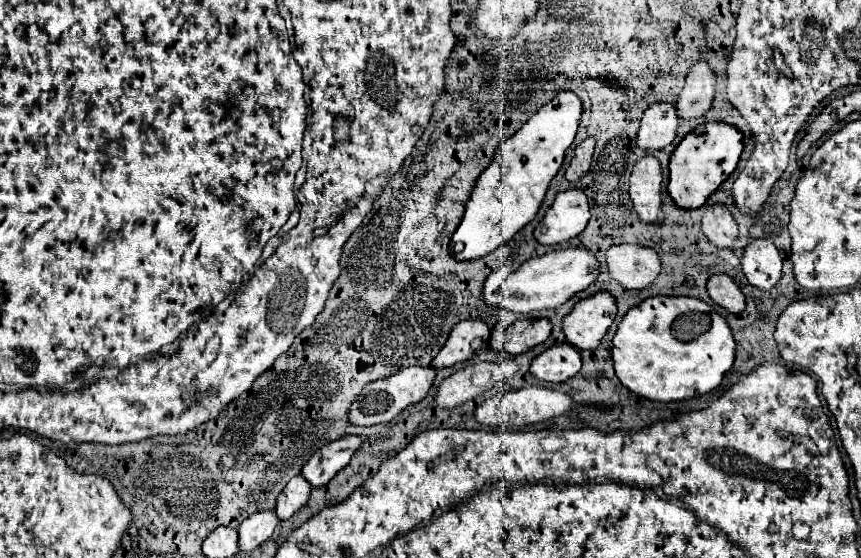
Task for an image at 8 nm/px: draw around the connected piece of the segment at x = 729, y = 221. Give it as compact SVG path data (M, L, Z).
M725 204L707 206L701 228L703 234L719 248L729 248L737 238L737 222Z

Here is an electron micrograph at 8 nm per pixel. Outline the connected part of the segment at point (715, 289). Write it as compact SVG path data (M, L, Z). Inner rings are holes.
M713 274L707 280L707 292L715 304L733 314L745 310L745 294L727 274Z

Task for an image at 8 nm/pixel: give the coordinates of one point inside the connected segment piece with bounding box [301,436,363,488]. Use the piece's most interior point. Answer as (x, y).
(322, 466)

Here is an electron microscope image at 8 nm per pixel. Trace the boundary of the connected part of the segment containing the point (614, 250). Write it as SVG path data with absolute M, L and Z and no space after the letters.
M617 244L607 250L611 278L629 290L647 288L661 272L659 254L639 244Z

